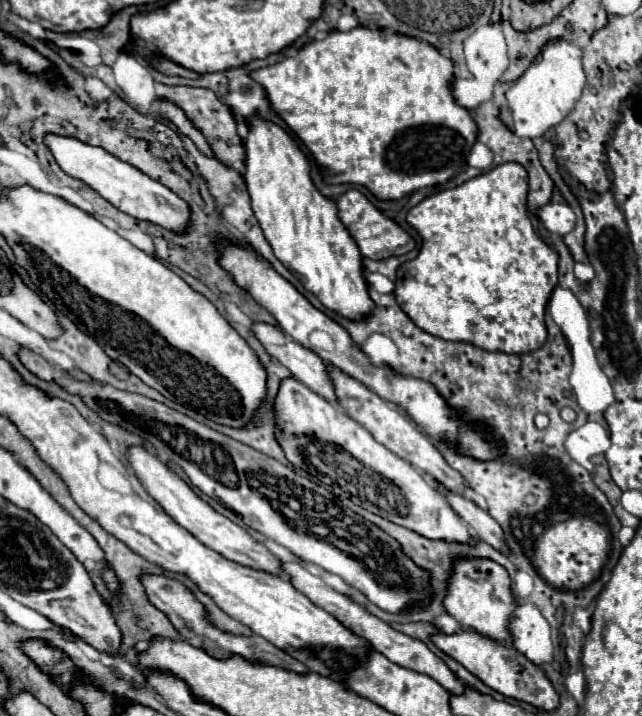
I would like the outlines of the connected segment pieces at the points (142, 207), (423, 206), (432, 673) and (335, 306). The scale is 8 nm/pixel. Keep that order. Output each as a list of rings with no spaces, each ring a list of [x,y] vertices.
[[[47,133],[43,137],[43,143],[49,147],[57,165],[67,175],[87,183],[91,189],[95,189],[103,199],[107,199],[111,205],[115,205],[123,213],[127,213],[135,219],[157,223],[165,229],[177,231],[177,233],[185,231],[185,227],[189,223],[189,205],[183,199],[179,199],[171,189],[161,185],[159,181],[153,181],[151,177],[147,177],[145,173],[141,173],[133,165],[117,159],[109,151],[103,151],[103,147],[87,145],[75,137]]]
[[[503,163],[497,165],[495,169],[481,173],[469,181],[465,181],[463,185],[455,187],[455,189],[447,189],[447,191],[439,191],[427,199],[423,199],[419,205],[415,205],[413,209],[409,209],[407,213],[407,223],[419,233],[421,237],[421,249],[419,255],[413,261],[407,261],[399,267],[397,271],[397,279],[395,279],[395,299],[399,303],[399,307],[413,319],[413,323],[417,327],[421,327],[423,331],[437,335],[441,339],[449,339],[449,341],[463,341],[463,343],[473,343],[481,349],[487,351],[503,351],[503,353],[529,353],[539,349],[545,339],[547,339],[547,329],[545,329],[545,307],[547,307],[547,299],[551,297],[551,291],[557,287],[557,261],[559,255],[555,249],[551,249],[533,229],[531,219],[527,217],[527,171],[523,171],[523,167],[519,167],[519,163]]]
[[[281,561],[281,573],[293,583],[293,587],[295,587],[299,593],[303,593],[305,597],[309,597],[309,599],[311,599],[315,605],[319,605],[321,609],[329,611],[337,621],[341,621],[347,629],[355,631],[355,635],[363,637],[375,651],[383,653],[389,661],[393,661],[393,663],[397,663],[397,665],[401,665],[401,667],[405,667],[405,669],[411,669],[411,671],[429,675],[429,677],[435,679],[441,687],[445,687],[449,693],[455,693],[455,695],[463,693],[463,683],[457,679],[457,675],[455,675],[437,655],[433,655],[425,643],[421,643],[421,641],[417,641],[417,639],[411,639],[411,637],[407,637],[407,635],[403,635],[403,633],[391,629],[391,627],[389,627],[387,623],[383,623],[381,619],[377,619],[375,615],[367,613],[363,607],[355,605],[353,601],[349,601],[345,595],[341,595],[341,593],[337,593],[335,589],[327,587],[327,585],[321,581],[321,577],[311,575],[307,569],[303,569],[303,567],[301,567],[299,563],[295,563],[295,561]]]
[[[251,117],[249,119],[249,137],[245,143],[245,183],[251,195],[251,205],[255,211],[255,217],[259,219],[259,225],[273,247],[275,257],[301,281],[301,285],[313,293],[327,309],[339,313],[341,317],[349,321],[365,321],[375,303],[369,297],[367,281],[363,277],[363,257],[359,247],[355,247],[355,241],[351,239],[349,231],[343,227],[343,223],[337,217],[337,207],[331,199],[323,197],[311,177],[309,177],[309,161],[303,155],[303,151],[297,147],[297,143],[277,125],[261,119]]]

